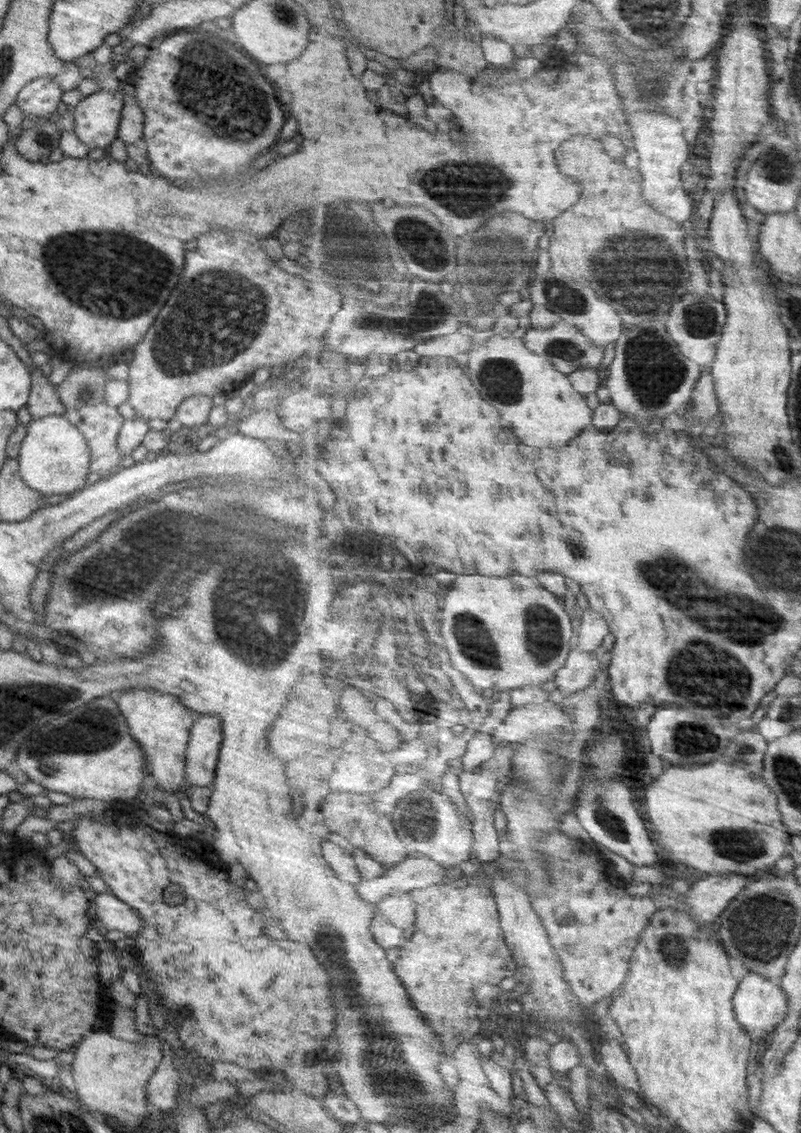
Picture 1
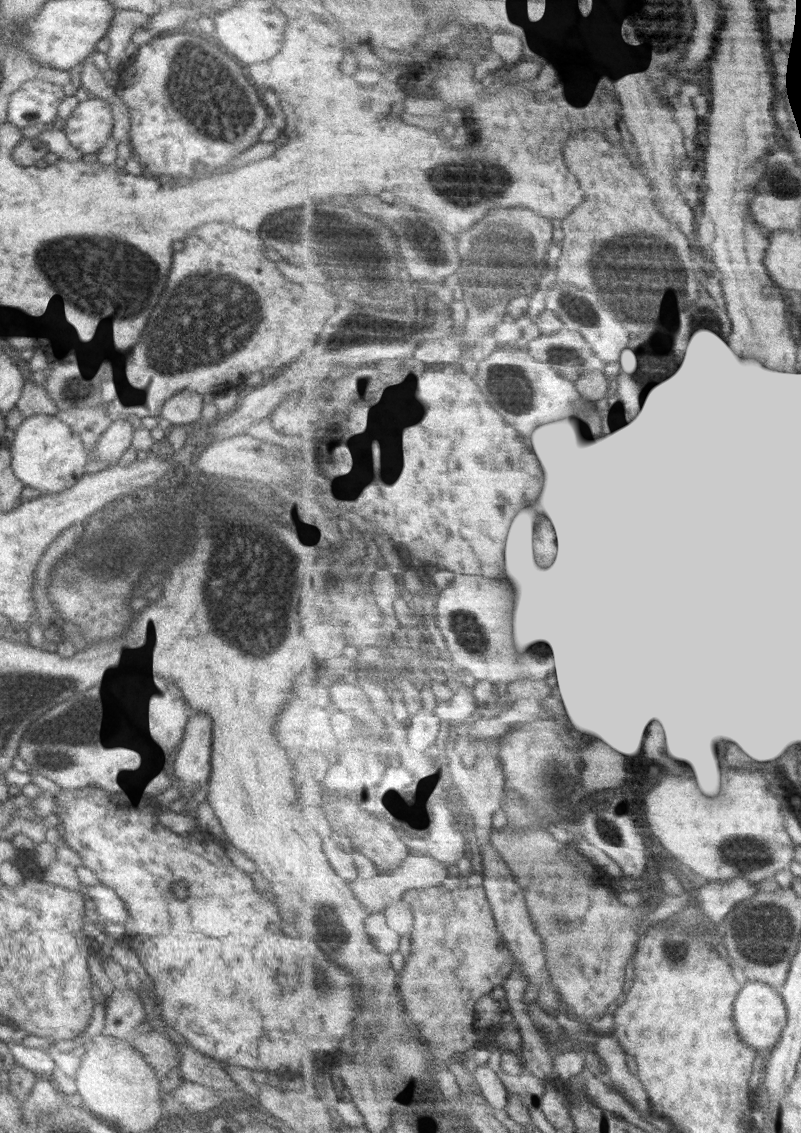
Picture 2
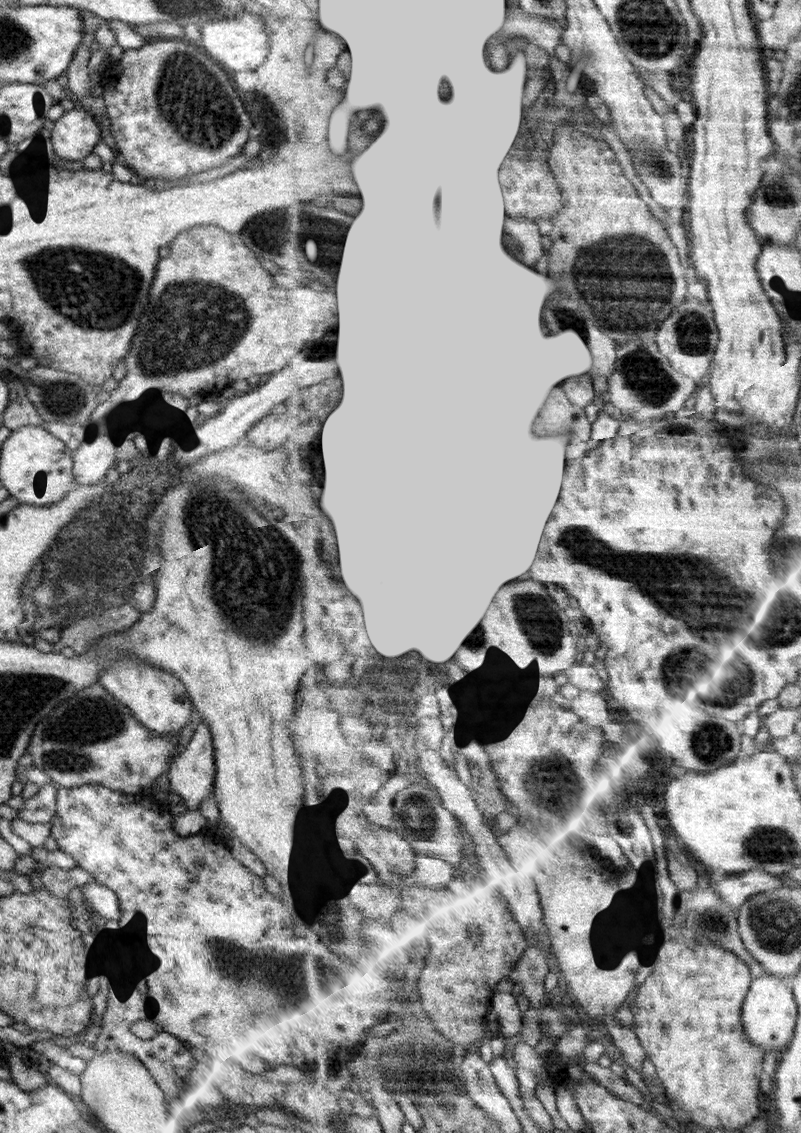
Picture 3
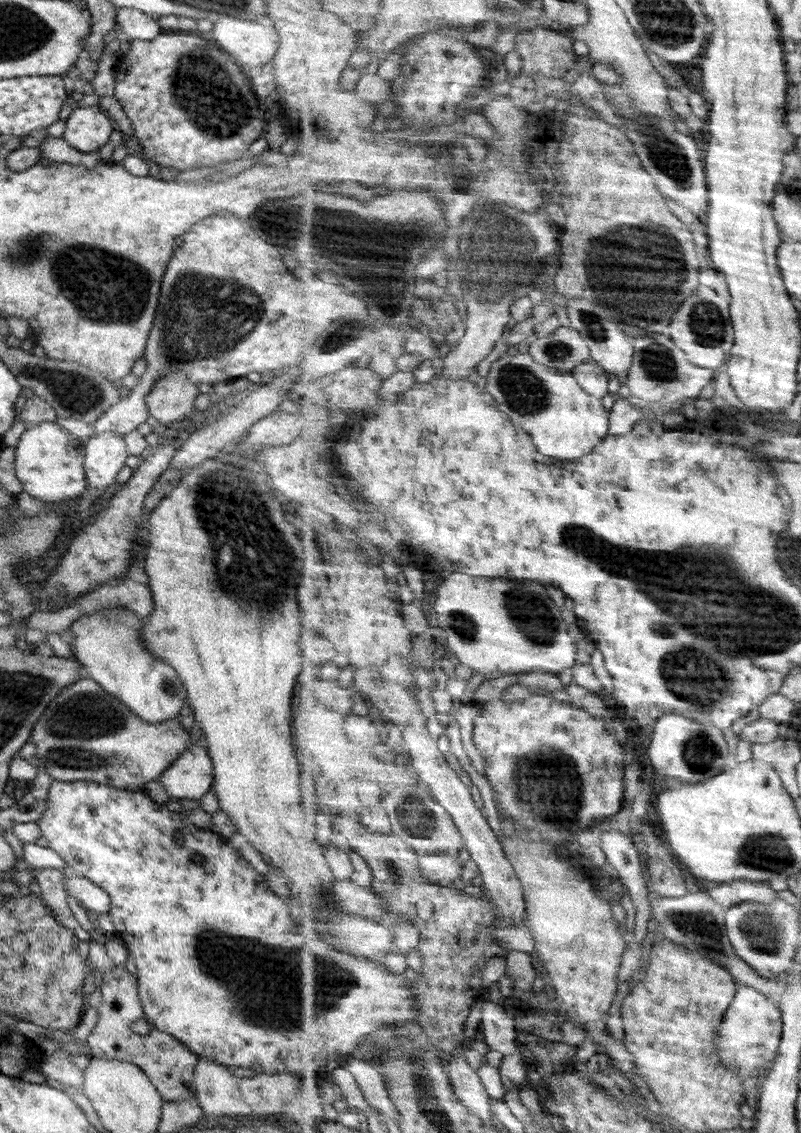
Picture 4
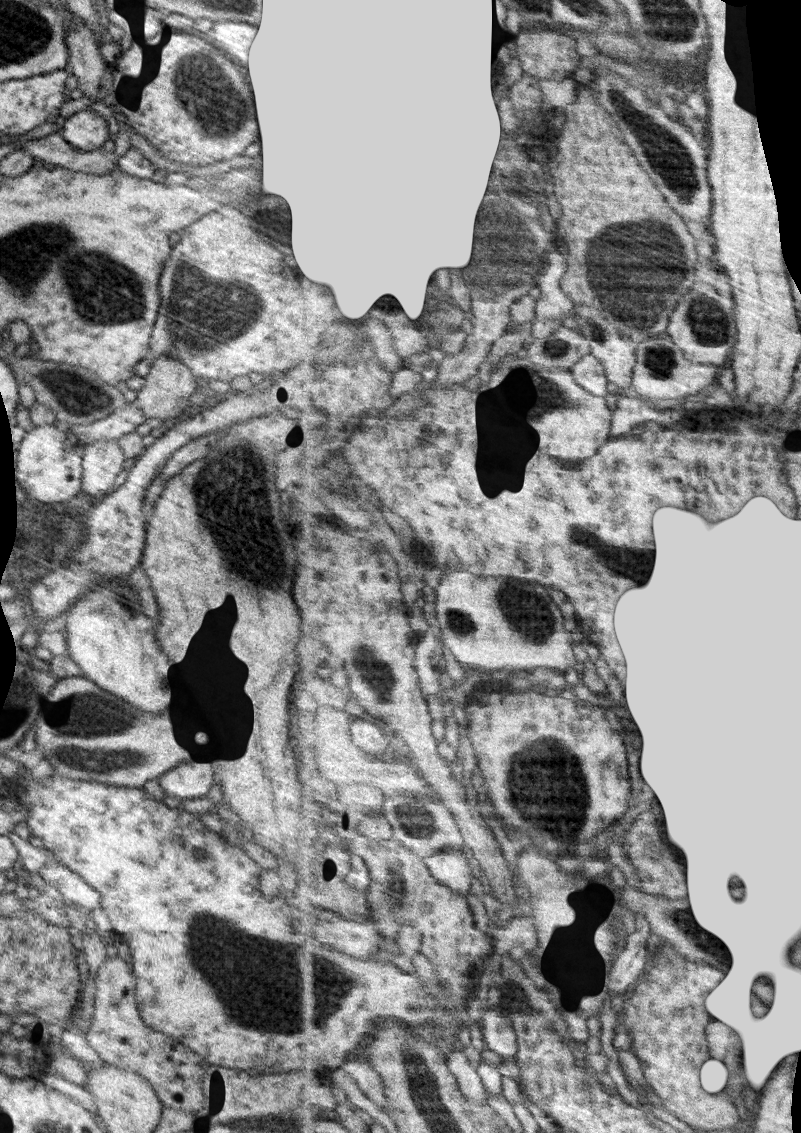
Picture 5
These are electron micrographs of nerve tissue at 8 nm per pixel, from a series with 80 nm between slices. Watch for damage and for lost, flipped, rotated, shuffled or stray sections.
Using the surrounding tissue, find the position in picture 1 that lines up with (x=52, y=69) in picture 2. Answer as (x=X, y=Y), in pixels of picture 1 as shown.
(x=58, y=62)

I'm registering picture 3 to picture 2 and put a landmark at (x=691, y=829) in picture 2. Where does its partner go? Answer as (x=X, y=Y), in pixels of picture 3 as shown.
(x=705, y=821)

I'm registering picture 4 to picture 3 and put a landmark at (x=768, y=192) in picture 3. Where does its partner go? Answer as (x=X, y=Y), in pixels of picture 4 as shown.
(x=782, y=184)

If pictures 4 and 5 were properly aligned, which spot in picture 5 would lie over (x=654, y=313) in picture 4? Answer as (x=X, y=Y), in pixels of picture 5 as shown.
(x=654, y=313)

